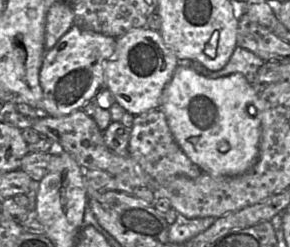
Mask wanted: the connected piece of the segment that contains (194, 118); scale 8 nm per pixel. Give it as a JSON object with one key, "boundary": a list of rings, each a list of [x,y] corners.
{"boundary":[[[178,61],[164,89],[160,110],[176,143],[202,172],[237,176],[247,172],[258,159],[263,104],[260,94],[242,74],[207,78]]]}

